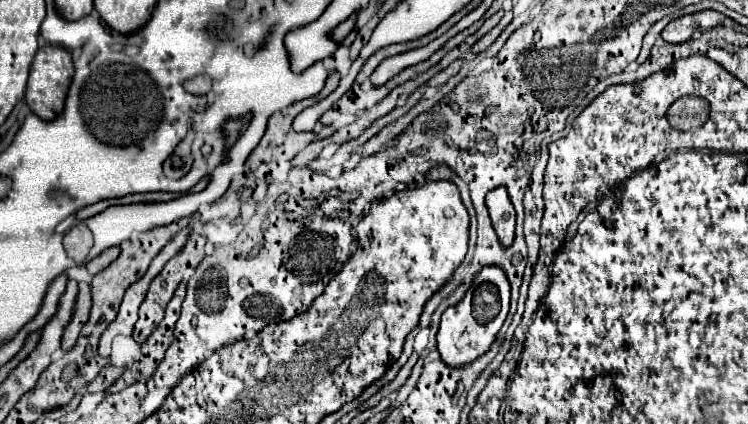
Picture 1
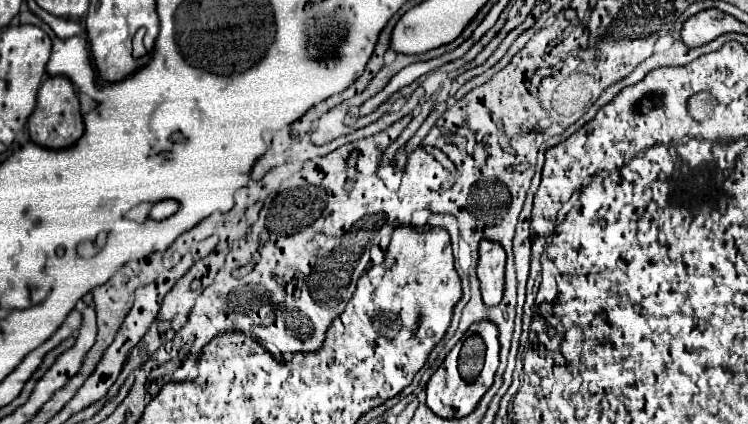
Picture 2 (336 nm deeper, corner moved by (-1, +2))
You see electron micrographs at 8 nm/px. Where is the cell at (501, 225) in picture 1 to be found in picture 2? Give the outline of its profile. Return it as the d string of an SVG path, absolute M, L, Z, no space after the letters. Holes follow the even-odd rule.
M482 241L480 243L480 259L478 259L476 275L478 275L478 281L480 281L482 301L488 307L494 307L502 301L504 265L506 265L504 249L498 243Z

